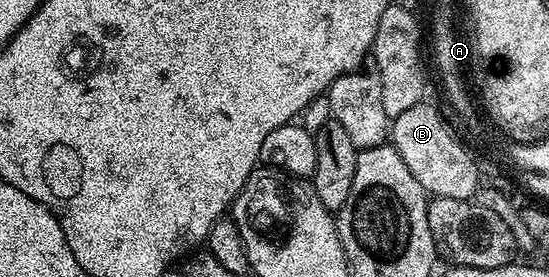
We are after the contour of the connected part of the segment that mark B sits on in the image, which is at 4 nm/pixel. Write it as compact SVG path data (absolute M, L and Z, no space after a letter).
M429 101L411 105L411 109L391 120L391 145L399 157L403 157L403 165L411 169L411 177L419 181L426 196L472 200L478 194L477 159L462 142L458 132L452 126L449 128L440 109L432 107Z

